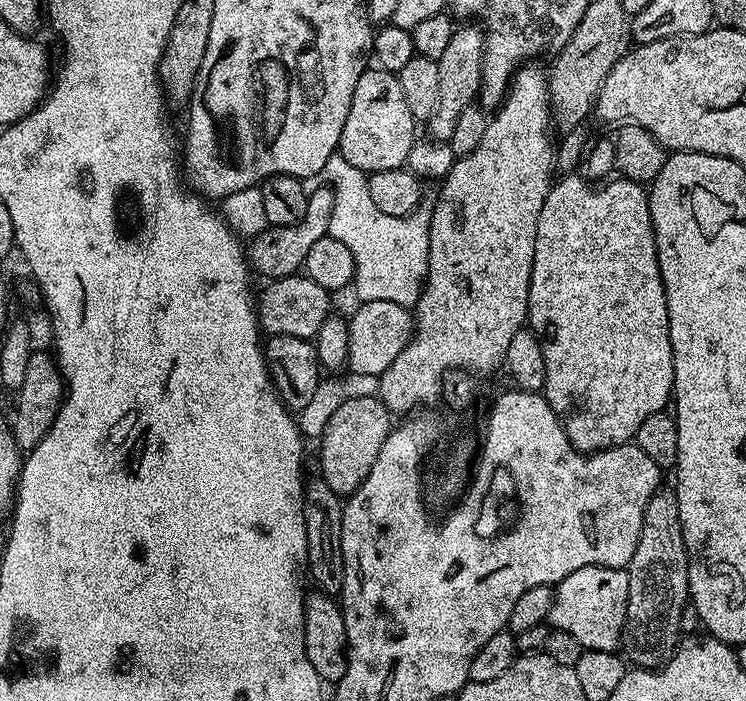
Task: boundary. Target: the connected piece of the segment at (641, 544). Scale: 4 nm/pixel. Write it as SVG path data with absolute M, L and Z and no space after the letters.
M661 487L652 497L644 511L642 530L638 538L638 550L626 569L628 573L628 605L624 619L623 647L628 647L627 659L637 668L660 668L676 655L676 646L682 639L679 622L682 612L690 604L688 594L688 551L680 529L680 515L675 491Z

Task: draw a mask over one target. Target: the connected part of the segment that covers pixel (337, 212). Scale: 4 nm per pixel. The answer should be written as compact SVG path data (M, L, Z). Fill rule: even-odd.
M339 154L326 162L322 180L334 194L334 212L330 214L328 235L338 238L354 254L354 289L356 300L398 302L398 306L415 309L420 292L428 279L430 254L430 218L432 209L421 206L408 216L382 214L370 199L366 173L350 166Z

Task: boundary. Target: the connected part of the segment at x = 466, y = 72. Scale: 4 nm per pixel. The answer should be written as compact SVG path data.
M479 27L460 28L453 31L450 42L442 58L436 61L438 66L438 104L434 114L426 121L427 135L434 140L445 142L454 134L454 122L458 122L462 110L470 106L479 97L482 66L484 65L484 34Z

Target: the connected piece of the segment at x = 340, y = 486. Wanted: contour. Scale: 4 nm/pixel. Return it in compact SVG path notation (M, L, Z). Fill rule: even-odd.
M379 395L366 398L350 398L334 410L324 435L319 437L320 472L319 475L341 498L351 496L358 486L370 474L374 462L378 462L378 450L382 450L382 442L391 434L394 427L393 413L380 401Z

